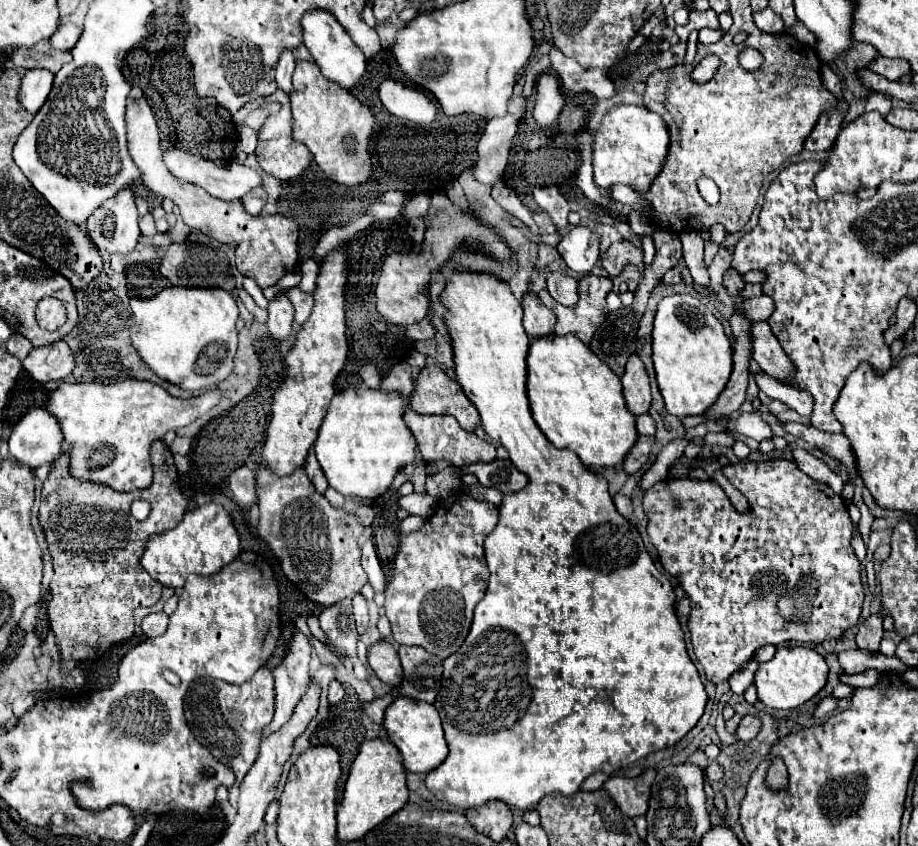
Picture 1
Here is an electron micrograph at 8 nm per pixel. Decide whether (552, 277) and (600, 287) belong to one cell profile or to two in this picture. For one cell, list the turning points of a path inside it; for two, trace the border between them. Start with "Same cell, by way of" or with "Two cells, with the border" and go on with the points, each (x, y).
Two cells, with the border (546, 289), (555, 299), (555, 302), (566, 307), (572, 307), (578, 302), (578, 281)

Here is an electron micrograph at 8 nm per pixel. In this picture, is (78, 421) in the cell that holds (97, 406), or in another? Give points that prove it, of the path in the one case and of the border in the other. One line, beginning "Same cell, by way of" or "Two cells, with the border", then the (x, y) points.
Same cell, by way of (87, 416)

